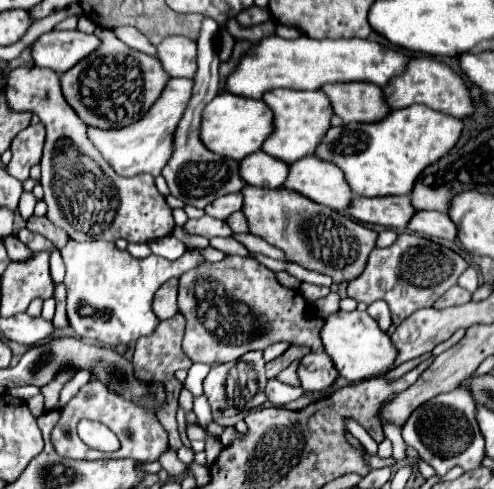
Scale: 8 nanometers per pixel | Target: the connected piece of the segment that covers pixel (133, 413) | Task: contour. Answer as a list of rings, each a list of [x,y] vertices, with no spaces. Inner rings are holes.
[[[90,380],[86,386],[78,390],[78,394],[68,402],[68,406],[60,412],[60,420],[52,430],[52,446],[54,450],[72,460],[98,460],[98,458],[134,458],[142,462],[154,462],[158,456],[168,448],[168,436],[166,430],[160,426],[158,418],[152,412],[142,410],[140,406],[134,406],[132,402],[126,402],[122,396],[110,392],[102,382]],[[90,418],[106,424],[112,428],[112,432],[120,440],[120,450],[116,452],[100,452],[90,446],[86,446],[77,432],[77,424],[81,419]]]

